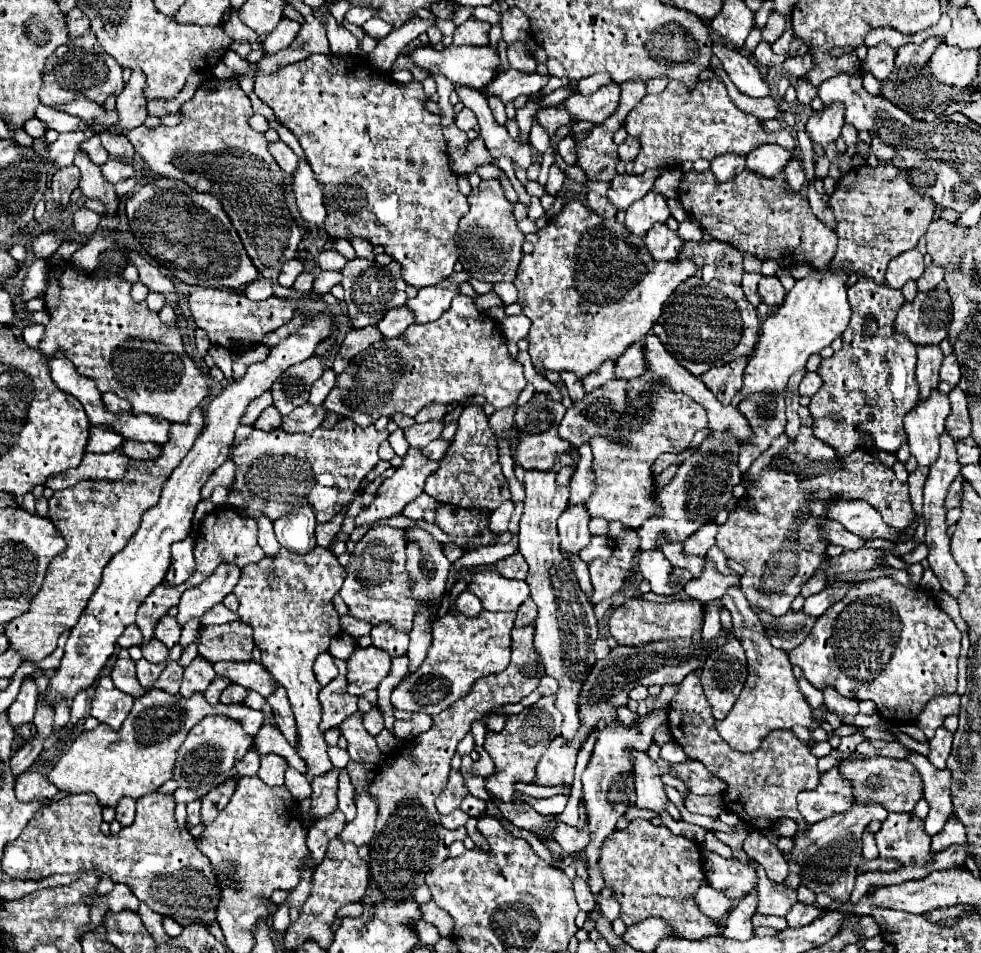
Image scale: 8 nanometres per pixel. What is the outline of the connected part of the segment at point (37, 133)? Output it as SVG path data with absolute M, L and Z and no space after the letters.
M32 118L28 124L24 124L24 132L28 132L32 138L42 138L46 134L46 124L42 124L38 118Z

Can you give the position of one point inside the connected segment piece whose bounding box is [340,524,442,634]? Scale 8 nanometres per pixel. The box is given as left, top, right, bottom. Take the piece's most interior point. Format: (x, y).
(378, 588)

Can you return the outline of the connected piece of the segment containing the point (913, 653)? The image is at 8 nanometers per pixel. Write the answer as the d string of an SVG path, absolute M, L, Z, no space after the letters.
M844 550L840 556L826 558L816 574L826 574L830 580L826 588L846 586L846 596L832 604L814 624L812 632L802 644L788 652L790 662L800 666L804 678L818 690L834 688L844 698L852 700L872 700L878 708L882 720L894 726L914 722L928 700L936 696L948 696L956 692L958 684L958 656L960 656L960 630L956 624L940 610L936 600L922 590L910 590L908 586L898 584L890 576L870 578L860 582L838 580L846 572L872 572L876 568L890 568L884 564L884 550Z

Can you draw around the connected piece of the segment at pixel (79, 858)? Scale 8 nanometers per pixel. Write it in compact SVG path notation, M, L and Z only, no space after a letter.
M90 792L70 794L60 802L42 806L32 816L24 832L4 848L2 870L10 878L18 878L18 880L28 880L28 878L40 880L50 874L74 874L82 870L96 872L98 876L108 874L114 882L128 884L136 894L136 898L146 902L154 912L172 918L180 926L190 926L196 922L202 926L210 926L216 920L216 908L220 904L220 888L218 888L220 884L210 860L198 850L196 838L188 830L182 830L182 832L174 830L176 807L174 798L153 792L136 800L136 804L138 804L138 812L136 812L134 824L128 828L122 828L118 834L112 834L112 836L104 836L98 830L97 827L102 822L103 808L96 802L96 796L92 796Z

